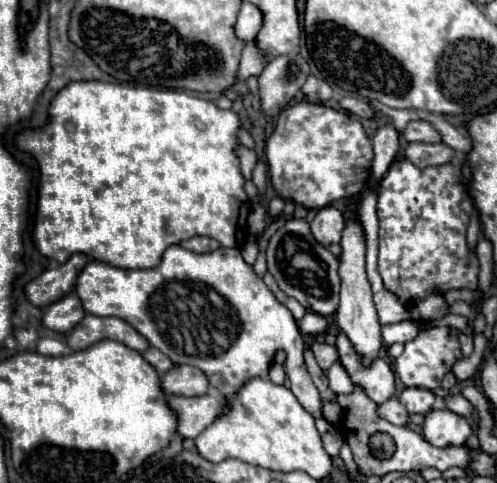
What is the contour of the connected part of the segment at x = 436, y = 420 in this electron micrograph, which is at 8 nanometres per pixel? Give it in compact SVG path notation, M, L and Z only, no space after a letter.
M431 410L425 416L423 436L437 448L463 446L471 434L473 428L469 426L469 422L463 416L453 414L451 410Z

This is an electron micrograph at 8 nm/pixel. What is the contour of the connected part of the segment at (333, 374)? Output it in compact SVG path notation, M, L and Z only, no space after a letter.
M335 362L327 372L329 372L329 374L327 374L327 378L329 378L329 388L331 388L335 394L349 394L349 392L353 390L353 382L351 382L347 370L345 370L339 362Z

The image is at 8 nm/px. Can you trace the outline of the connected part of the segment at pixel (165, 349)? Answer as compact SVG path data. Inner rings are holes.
M169 246L163 254L161 264L151 270L123 270L91 260L79 274L75 292L81 298L85 312L95 316L115 316L129 322L139 334L143 334L149 340L151 346L159 348L175 364L191 364L201 368L207 374L211 386L221 390L225 396L233 396L251 378L267 378L267 370L273 362L275 352L283 350L286 354L285 373L291 380L291 392L297 396L297 400L307 412L311 412L315 418L323 416L321 396L317 394L317 388L313 386L313 380L305 370L303 357L305 343L301 340L301 332L295 324L293 314L273 296L273 292L265 286L263 278L255 274L253 266L247 268L247 264L243 262L245 260L241 258L239 248L219 248L207 254L195 254L181 246ZM177 302L185 302L189 310L193 304L197 306L199 312L189 318L175 316L175 310L179 310Z

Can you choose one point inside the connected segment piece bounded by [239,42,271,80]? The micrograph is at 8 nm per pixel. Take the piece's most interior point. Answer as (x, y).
(252, 62)

